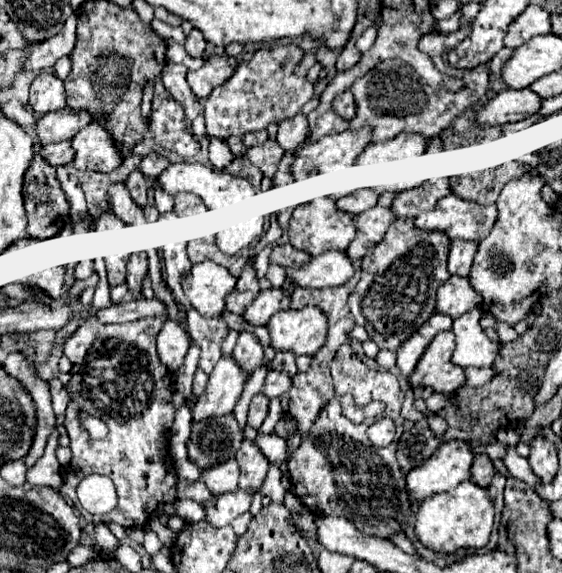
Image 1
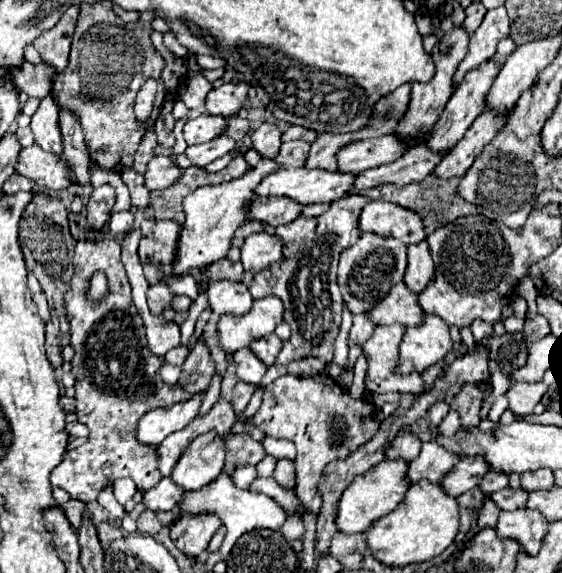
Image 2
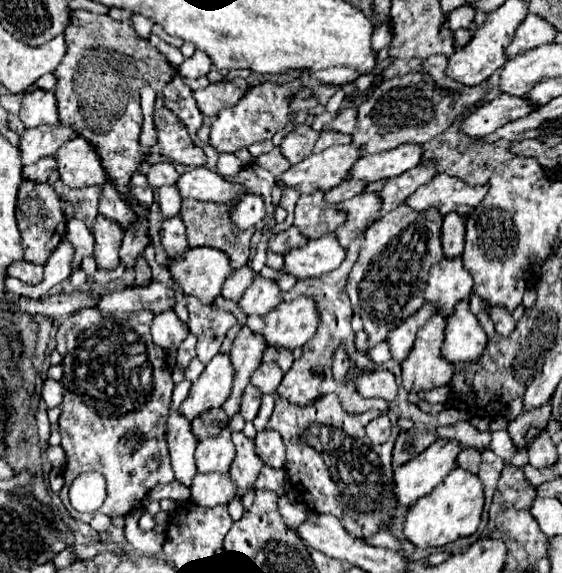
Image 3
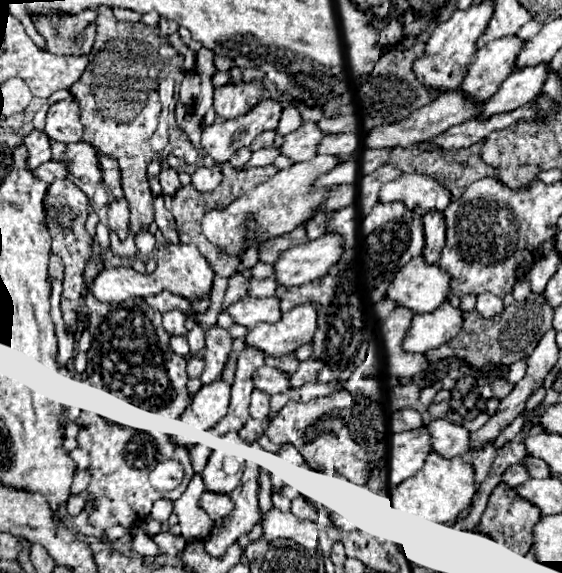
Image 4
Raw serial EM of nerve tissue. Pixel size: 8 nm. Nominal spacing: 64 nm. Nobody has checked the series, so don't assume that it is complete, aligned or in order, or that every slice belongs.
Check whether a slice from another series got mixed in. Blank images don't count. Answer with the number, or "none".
none

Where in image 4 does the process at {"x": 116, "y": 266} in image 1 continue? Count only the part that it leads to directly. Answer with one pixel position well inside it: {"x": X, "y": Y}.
{"x": 119, "y": 214}

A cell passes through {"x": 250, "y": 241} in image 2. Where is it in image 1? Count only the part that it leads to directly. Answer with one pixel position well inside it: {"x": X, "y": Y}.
{"x": 332, "y": 269}

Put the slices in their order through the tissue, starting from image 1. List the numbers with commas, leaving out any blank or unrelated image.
1, 3, 4, 2

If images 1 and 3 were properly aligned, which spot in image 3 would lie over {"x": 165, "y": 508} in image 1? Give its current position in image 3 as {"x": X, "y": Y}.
{"x": 158, "y": 490}

